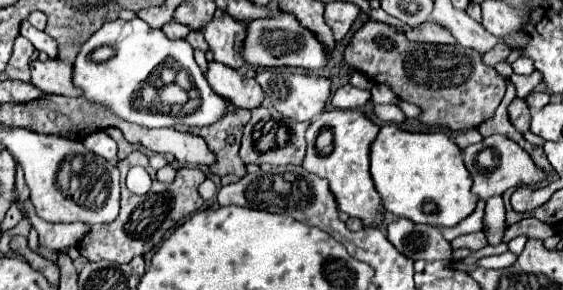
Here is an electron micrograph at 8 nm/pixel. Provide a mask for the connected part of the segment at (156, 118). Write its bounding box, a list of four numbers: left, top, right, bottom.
[72,18,204,128]

